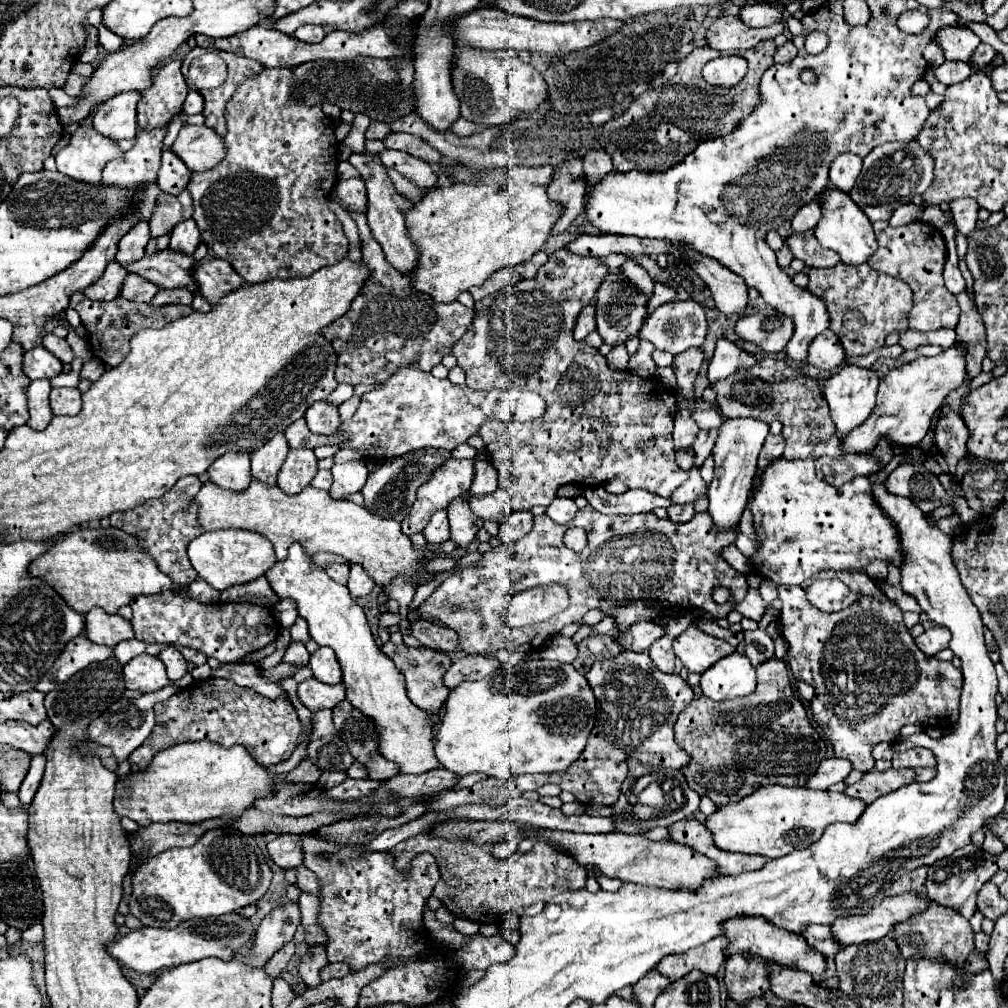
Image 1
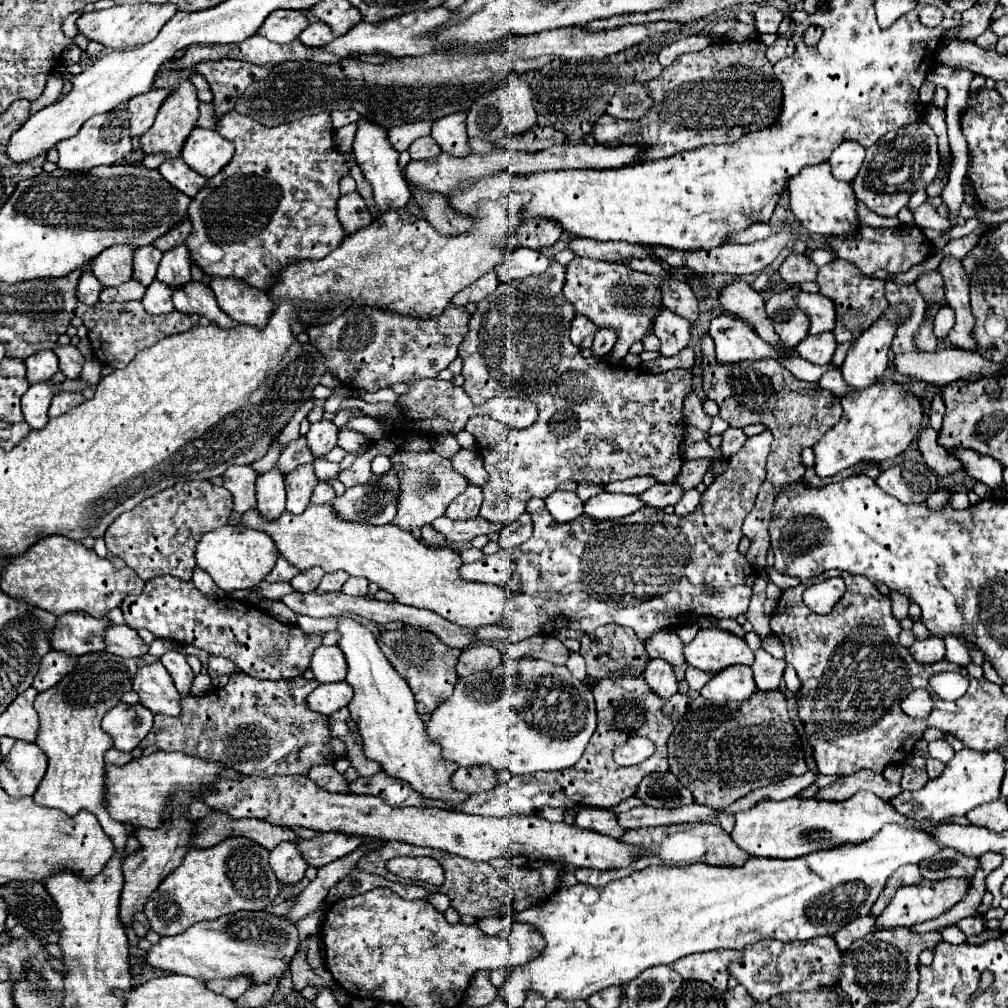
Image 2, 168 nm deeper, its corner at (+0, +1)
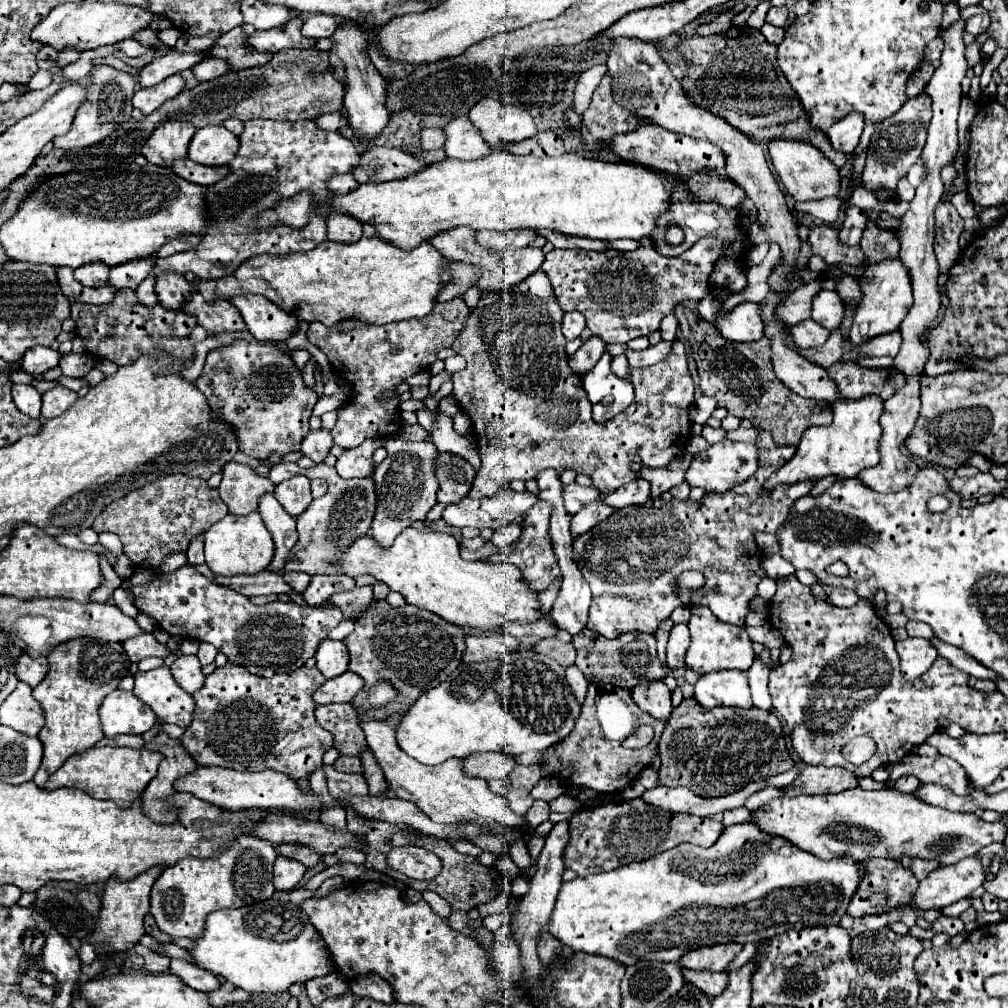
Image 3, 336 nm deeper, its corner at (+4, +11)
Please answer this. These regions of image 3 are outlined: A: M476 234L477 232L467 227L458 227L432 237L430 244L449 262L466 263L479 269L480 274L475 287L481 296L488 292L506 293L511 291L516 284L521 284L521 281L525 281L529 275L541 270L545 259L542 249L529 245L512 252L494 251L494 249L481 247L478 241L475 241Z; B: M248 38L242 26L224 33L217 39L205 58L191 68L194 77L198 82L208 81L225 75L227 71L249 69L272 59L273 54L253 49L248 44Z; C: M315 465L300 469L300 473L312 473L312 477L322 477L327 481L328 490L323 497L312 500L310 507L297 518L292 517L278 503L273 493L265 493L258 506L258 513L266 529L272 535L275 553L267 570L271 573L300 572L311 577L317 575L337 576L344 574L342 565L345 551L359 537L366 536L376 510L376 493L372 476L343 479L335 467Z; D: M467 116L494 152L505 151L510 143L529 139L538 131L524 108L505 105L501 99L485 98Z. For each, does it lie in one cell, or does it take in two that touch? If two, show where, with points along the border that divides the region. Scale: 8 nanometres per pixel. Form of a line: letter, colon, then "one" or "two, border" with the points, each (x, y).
A: one
B: two, border (207, 54), (222, 58), (228, 64), (228, 70)
C: two, border (296, 518), (297, 539), (290, 550), (290, 554), (282, 569), (283, 571)
D: one

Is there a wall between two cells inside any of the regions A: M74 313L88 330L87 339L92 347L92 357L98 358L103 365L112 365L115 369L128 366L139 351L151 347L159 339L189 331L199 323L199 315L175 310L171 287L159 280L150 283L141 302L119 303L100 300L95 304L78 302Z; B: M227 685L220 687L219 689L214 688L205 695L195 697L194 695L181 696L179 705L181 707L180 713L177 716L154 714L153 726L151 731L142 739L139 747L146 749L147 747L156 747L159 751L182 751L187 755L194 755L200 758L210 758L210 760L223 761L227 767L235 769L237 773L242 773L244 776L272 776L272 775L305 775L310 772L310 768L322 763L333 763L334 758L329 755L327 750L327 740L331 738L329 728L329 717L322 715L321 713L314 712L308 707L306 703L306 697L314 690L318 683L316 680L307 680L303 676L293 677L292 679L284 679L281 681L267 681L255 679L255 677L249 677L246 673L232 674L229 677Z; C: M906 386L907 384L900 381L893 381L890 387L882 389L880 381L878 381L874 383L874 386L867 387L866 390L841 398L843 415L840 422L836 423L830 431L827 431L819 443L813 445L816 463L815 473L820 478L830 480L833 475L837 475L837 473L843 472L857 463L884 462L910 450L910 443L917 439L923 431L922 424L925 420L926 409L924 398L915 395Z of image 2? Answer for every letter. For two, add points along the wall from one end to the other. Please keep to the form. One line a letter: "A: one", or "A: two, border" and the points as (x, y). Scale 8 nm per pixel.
A: two, border (141, 302), (143, 307), (153, 316), (175, 310)
B: one
C: one

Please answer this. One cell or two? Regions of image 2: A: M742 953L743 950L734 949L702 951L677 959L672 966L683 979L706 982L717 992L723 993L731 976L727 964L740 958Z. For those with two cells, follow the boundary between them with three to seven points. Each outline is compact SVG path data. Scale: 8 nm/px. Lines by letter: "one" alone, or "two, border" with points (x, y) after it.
A: one

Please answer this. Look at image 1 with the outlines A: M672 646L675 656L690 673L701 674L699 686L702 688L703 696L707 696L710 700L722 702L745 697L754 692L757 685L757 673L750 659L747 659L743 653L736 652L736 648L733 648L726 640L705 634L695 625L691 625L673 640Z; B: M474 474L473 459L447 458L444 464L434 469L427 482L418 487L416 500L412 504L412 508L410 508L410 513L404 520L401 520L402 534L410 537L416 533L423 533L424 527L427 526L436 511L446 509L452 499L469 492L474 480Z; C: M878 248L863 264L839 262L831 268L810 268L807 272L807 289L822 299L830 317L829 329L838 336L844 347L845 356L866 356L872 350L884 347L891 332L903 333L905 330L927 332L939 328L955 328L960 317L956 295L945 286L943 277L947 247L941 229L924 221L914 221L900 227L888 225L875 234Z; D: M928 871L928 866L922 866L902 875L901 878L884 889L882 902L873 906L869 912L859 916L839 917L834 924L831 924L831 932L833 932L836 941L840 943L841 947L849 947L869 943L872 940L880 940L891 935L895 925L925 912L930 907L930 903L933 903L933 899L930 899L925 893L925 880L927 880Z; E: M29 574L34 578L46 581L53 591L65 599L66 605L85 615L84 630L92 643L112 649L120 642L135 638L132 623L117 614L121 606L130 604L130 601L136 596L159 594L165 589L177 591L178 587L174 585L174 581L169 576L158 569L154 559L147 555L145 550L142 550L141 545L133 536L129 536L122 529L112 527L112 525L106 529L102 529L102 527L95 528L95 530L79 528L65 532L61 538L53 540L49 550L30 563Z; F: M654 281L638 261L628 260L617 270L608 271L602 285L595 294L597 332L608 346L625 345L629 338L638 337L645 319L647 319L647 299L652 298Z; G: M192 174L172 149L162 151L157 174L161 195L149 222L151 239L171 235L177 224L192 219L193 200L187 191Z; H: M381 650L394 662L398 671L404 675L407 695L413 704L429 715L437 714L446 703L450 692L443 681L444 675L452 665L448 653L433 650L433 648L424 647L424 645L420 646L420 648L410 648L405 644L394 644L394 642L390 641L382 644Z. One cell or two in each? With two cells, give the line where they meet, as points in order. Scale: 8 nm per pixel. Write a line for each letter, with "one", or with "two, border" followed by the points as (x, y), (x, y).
A: two, border (735, 652), (725, 655), (701, 674)
B: one
C: two, border (867, 262), (874, 270), (893, 275), (910, 288), (912, 305), (907, 315), (909, 328)
D: two, border (924, 893), (917, 890), (908, 890), (892, 896), (884, 896)
E: two, border (116, 613), (110, 614), (101, 607), (94, 606), (85, 615)
F: two, border (618, 269), (620, 274), (647, 298)
G: two, border (186, 189), (179, 194), (161, 191)
H: one

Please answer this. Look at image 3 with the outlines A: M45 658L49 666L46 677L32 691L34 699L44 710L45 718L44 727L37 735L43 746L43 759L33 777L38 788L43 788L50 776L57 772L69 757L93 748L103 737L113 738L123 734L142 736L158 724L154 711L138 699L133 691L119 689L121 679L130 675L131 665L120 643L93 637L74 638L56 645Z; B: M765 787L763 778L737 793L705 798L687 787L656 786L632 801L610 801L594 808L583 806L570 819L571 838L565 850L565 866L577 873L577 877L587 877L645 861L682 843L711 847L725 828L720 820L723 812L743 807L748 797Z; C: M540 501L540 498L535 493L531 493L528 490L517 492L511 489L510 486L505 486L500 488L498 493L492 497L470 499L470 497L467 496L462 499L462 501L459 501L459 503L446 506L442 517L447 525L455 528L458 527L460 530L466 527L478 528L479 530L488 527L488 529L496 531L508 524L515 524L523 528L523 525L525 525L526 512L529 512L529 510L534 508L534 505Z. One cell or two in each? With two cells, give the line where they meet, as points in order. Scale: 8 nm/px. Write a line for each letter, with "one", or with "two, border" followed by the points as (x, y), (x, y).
A: two, border (118, 688), (112, 690), (97, 708), (99, 724), (104, 736)
B: two, border (641, 798), (671, 812), (709, 817), (717, 816), (719, 818)
C: one

